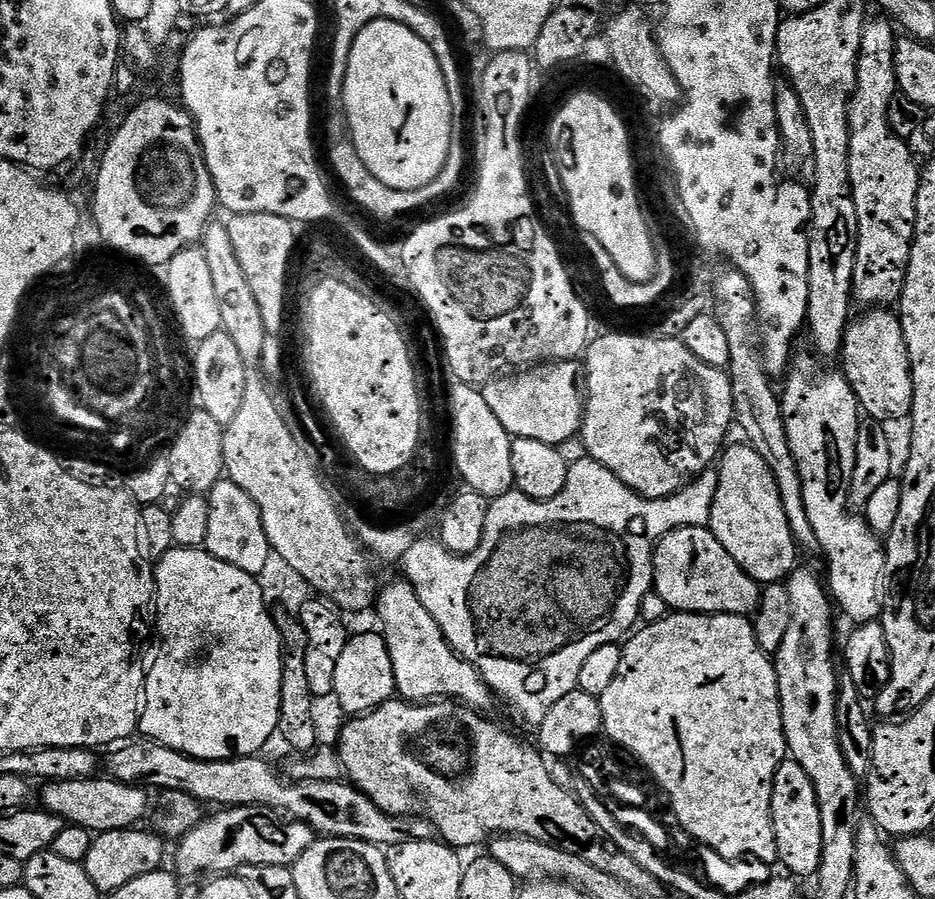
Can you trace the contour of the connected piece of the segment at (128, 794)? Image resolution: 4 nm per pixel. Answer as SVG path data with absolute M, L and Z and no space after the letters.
M111 778L100 779L58 780L45 783L43 807L54 815L61 816L69 825L84 828L93 834L139 825L140 819L148 812L149 793L143 787L134 784L123 784L122 781Z

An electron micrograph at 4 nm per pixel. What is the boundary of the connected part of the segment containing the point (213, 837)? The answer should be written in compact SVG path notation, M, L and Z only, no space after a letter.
M228 806L217 812L220 812L217 816L205 815L194 830L179 837L175 871L181 877L196 878L192 876L200 876L203 872L232 874L247 864L291 866L314 843L312 827L300 820L285 818L270 808Z

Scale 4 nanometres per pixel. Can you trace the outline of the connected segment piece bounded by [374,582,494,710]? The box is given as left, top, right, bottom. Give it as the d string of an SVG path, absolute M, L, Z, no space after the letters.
M407 582L390 584L379 591L374 612L380 615L379 627L386 646L390 650L390 662L394 666L396 691L409 702L432 702L437 698L451 698L467 707L488 710L494 701L494 693L473 664L461 660L448 644L438 622L422 606L416 587Z

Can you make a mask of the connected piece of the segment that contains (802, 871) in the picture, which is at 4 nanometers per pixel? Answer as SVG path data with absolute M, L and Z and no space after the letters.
M791 758L782 761L778 766L778 774L774 774L772 825L779 863L784 863L793 872L789 872L793 877L815 877L822 862L822 814L818 810L814 782L810 782L806 770L802 770L802 766L798 766L798 762Z

